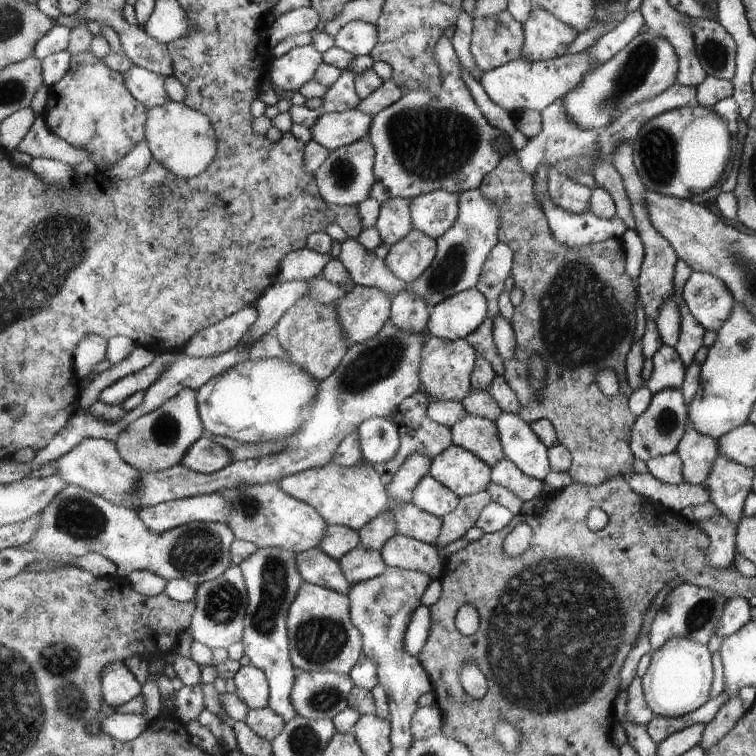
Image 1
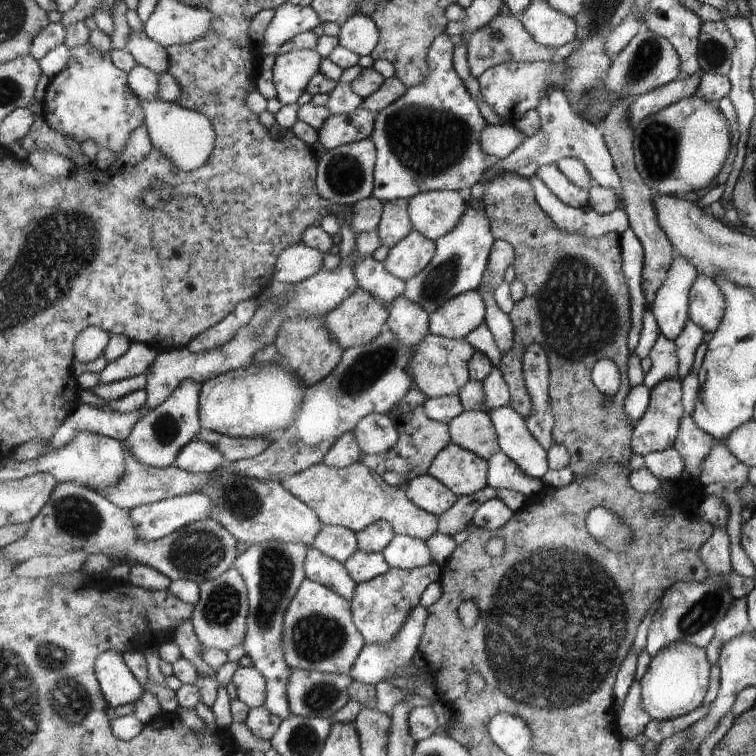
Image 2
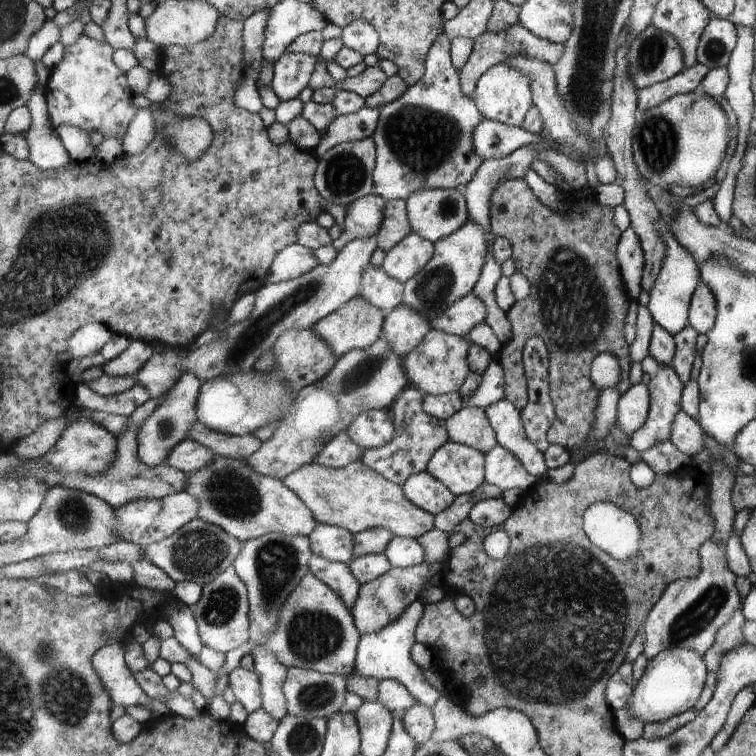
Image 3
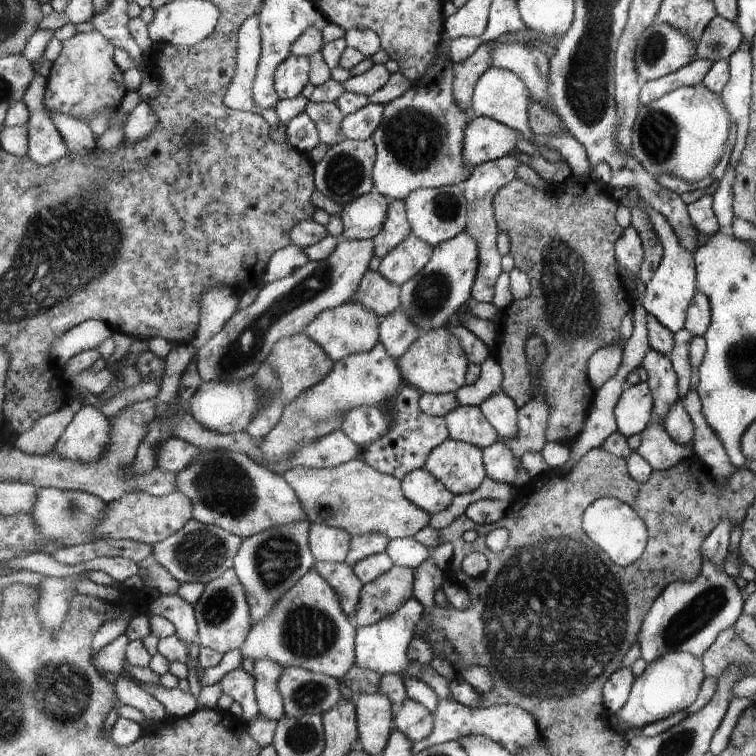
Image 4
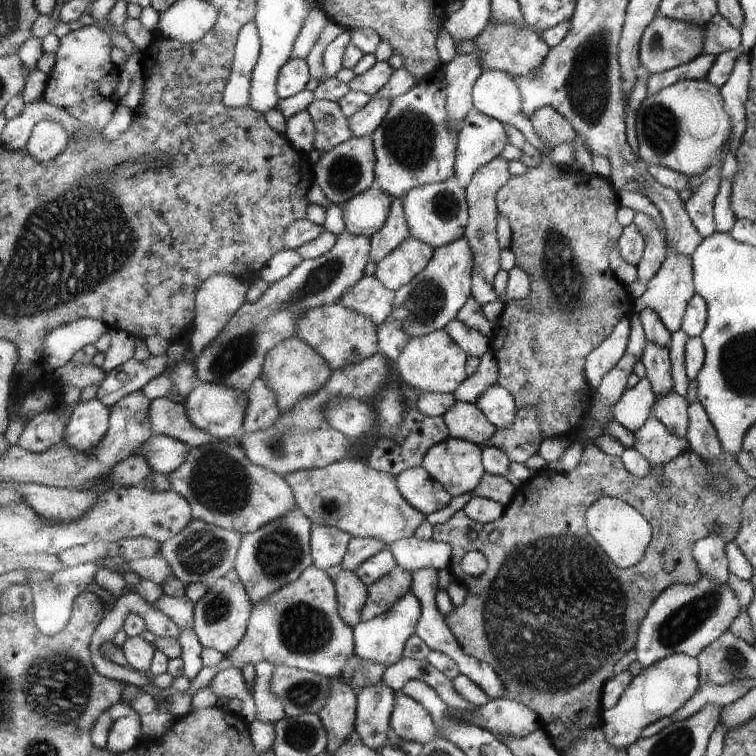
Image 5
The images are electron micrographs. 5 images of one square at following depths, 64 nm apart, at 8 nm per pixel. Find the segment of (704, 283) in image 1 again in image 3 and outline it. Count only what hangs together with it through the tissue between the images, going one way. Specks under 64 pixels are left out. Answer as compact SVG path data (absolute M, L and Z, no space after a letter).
M698 282L688 304L687 322L697 334L709 332L715 322L715 296L709 286Z

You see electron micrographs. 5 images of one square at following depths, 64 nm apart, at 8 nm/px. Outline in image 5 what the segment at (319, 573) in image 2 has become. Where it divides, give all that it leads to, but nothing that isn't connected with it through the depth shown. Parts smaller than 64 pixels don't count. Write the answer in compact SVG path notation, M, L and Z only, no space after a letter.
M341 565L326 572L336 587L339 615L349 627L357 627L363 622L362 613L368 600L368 587L353 571L345 571Z

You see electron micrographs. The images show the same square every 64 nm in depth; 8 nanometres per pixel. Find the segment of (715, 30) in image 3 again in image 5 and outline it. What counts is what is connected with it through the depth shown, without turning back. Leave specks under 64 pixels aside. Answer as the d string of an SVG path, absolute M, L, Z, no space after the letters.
M719 12L705 25L705 38L702 43L702 53L717 57L724 51L738 48L740 32L723 17Z

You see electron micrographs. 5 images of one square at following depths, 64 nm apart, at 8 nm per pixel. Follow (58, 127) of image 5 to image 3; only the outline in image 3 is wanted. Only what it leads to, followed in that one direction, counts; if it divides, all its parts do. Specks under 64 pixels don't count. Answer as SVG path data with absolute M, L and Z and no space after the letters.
M37 83L25 106L33 116L33 126L25 134L30 148L29 160L44 171L69 166L72 162L69 152L49 118L45 87Z

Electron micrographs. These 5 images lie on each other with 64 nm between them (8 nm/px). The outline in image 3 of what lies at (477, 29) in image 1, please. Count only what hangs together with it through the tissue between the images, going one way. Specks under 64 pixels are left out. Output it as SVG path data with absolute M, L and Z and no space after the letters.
M521 23L503 30L503 32L483 32L481 36L473 39L475 42L475 48L473 48L473 54L469 58L469 62L465 64L465 68L459 72L459 78L461 80L463 94L469 96L469 98L477 98L476 88L479 82L479 79L495 65L501 64L507 60L507 58L515 58L517 54L523 54L527 58L536 58L541 60L541 62L547 62L551 66L557 66L561 56L565 54L565 46L561 44L551 44L547 40L542 38L537 38L533 32L527 30L526 26L523 26Z

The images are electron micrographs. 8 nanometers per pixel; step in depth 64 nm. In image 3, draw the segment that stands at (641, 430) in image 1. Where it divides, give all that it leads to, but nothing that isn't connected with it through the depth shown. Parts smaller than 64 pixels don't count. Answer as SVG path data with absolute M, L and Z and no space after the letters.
M651 355L642 360L641 366L643 366L644 371L651 376L651 382L648 384L649 390L651 391L651 404L647 422L645 422L629 440L630 447L639 453L647 451L661 440L671 440L673 422L675 422L675 418L677 418L679 410L681 410L679 407L679 396L681 396L683 385L674 368L659 364Z

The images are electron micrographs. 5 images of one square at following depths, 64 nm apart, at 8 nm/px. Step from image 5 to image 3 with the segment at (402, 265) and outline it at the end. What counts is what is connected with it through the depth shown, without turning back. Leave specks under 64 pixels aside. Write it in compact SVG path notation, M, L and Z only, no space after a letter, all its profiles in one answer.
M411 233L386 254L382 266L387 274L405 284L425 270L425 266L434 256L434 242L423 238L420 234Z

